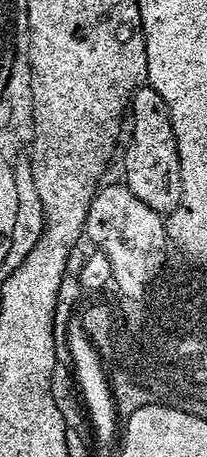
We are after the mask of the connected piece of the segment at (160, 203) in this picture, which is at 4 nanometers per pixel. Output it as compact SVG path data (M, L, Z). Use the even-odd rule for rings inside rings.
M147 85L142 93L135 96L135 133L127 150L127 178L125 184L151 209L167 216L183 203L183 180L181 160L175 139L169 104L161 100L161 92Z

